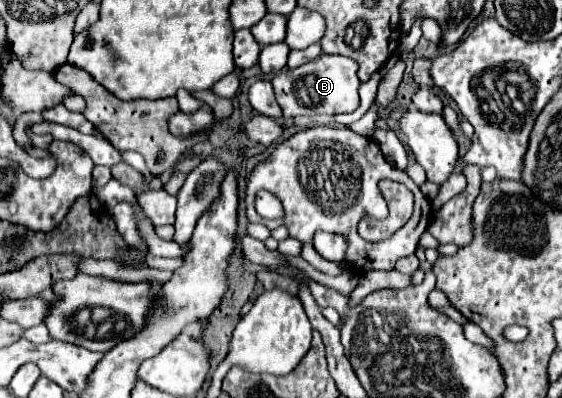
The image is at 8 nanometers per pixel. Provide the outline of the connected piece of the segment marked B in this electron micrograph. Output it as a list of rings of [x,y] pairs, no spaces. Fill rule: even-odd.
[[[320,54],[316,60],[298,66],[296,70],[280,70],[272,78],[276,102],[282,108],[284,118],[294,116],[320,116],[320,114],[350,114],[360,106],[358,88],[360,80],[356,76],[358,64],[346,56]]]

